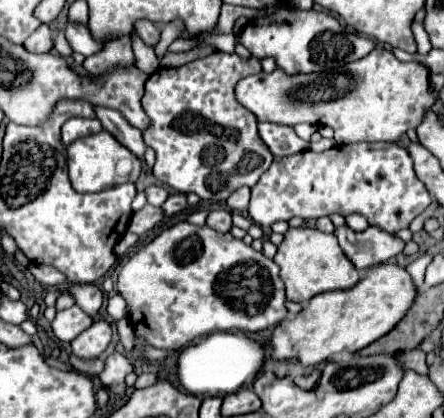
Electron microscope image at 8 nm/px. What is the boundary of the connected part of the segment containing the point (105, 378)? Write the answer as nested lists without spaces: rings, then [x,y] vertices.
[[[113,352],[105,360],[105,370],[99,374],[99,380],[105,388],[115,392],[115,396],[123,396],[125,392],[125,376],[133,370],[131,360],[125,354]]]

